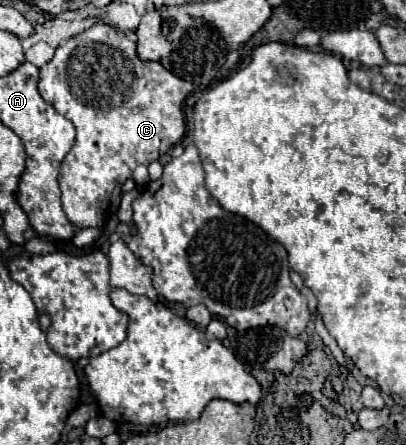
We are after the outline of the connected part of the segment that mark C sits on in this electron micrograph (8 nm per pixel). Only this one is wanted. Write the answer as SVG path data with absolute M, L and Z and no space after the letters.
M97 23L57 47L55 57L39 69L39 93L45 103L53 105L55 111L67 117L77 129L75 145L63 159L59 171L63 211L77 229L103 227L115 185L125 183L137 165L157 161L183 137L185 119L181 107L191 91L193 83L173 77L161 63L141 61L135 53L135 43L105 23Z

